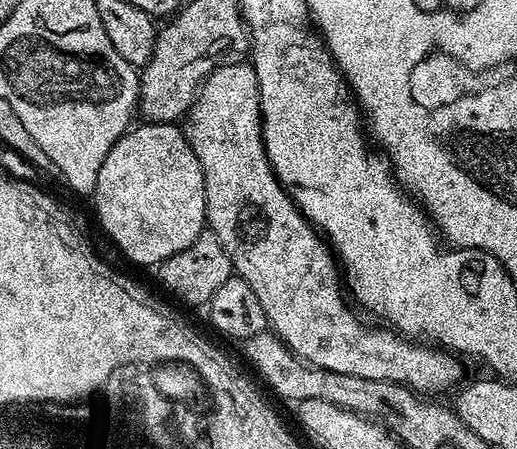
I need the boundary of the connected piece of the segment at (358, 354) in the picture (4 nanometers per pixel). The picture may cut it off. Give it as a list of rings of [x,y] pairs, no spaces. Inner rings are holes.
[[[228,60],[217,66],[201,84],[183,132],[190,148],[194,148],[194,156],[198,156],[198,164],[202,164],[207,229],[218,236],[218,244],[226,248],[233,271],[258,295],[271,333],[278,335],[301,362],[317,370],[362,376],[362,380],[400,382],[420,396],[440,396],[436,394],[459,387],[464,370],[457,355],[411,341],[391,328],[375,330],[372,326],[363,326],[356,319],[357,311],[340,299],[342,270],[332,247],[292,203],[292,197],[280,185],[266,156],[264,133],[260,127],[258,76],[247,61],[232,61],[236,62]]]

